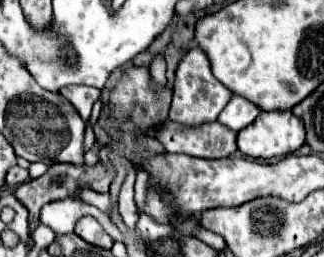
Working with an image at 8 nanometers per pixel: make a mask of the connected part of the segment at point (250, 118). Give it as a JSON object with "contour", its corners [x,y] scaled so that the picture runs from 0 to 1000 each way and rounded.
{"contour":[[[722,366],[716,389],[698,405],[698,420],[679,436],[673,475],[685,475],[691,490],[704,490],[704,498],[735,514],[735,506],[759,498],[765,482],[778,482],[802,436],[809,428],[784,397],[772,397],[753,374]]]}

